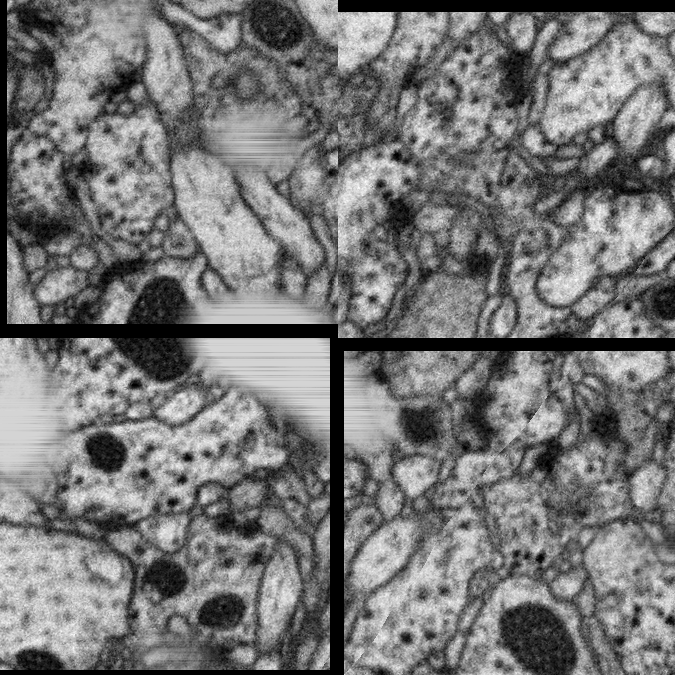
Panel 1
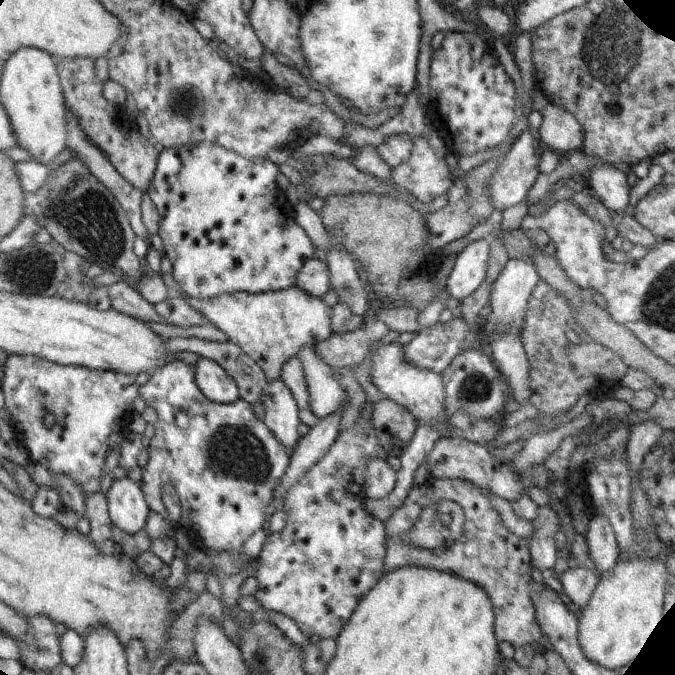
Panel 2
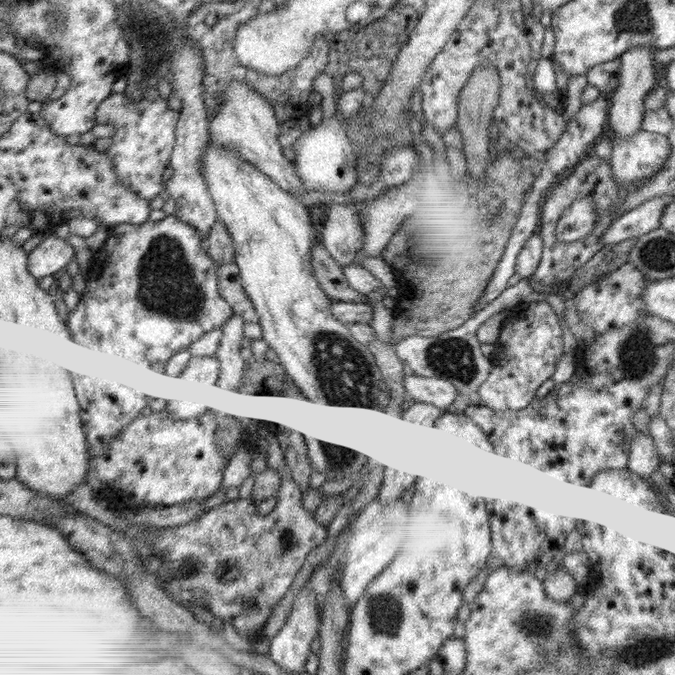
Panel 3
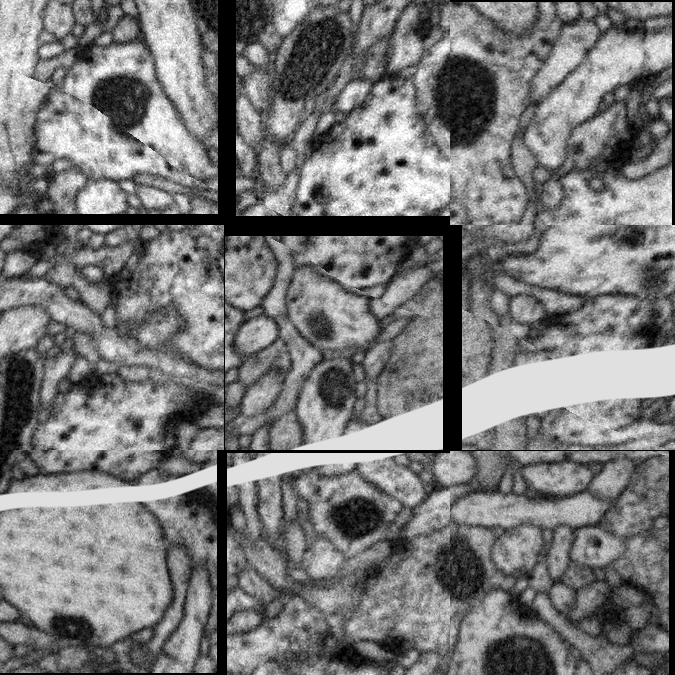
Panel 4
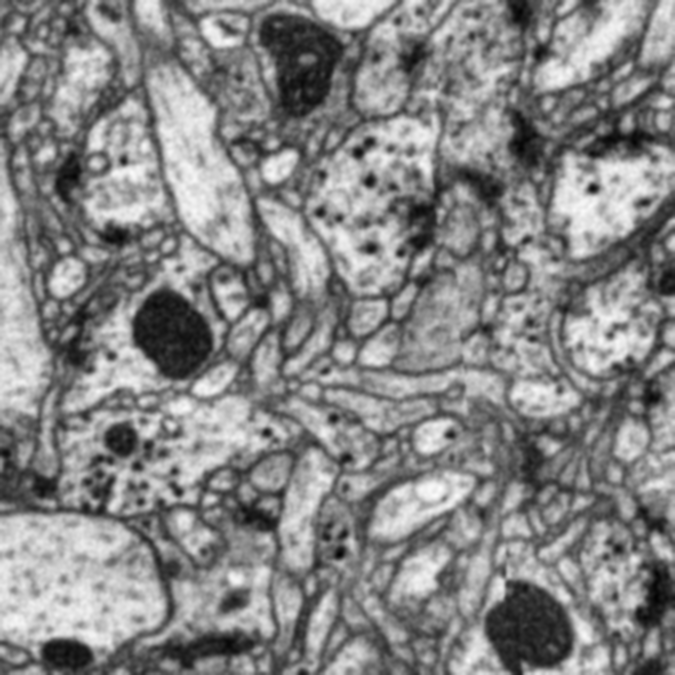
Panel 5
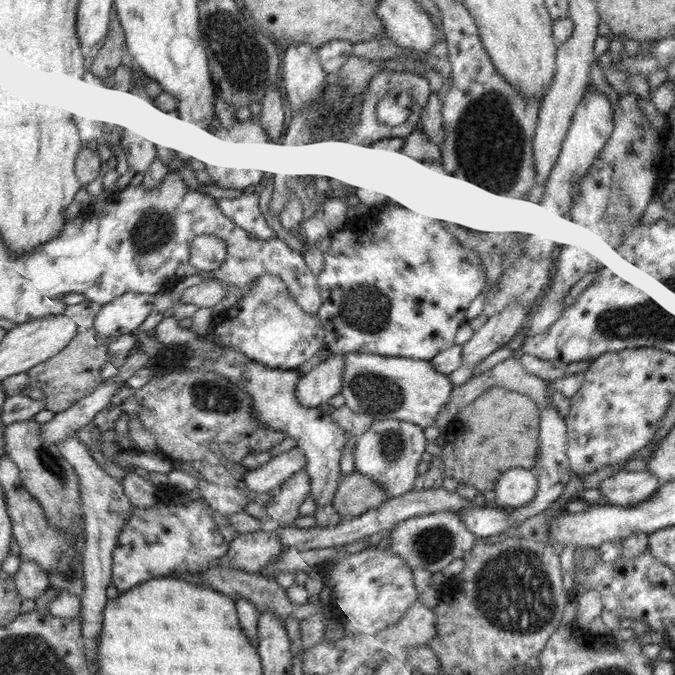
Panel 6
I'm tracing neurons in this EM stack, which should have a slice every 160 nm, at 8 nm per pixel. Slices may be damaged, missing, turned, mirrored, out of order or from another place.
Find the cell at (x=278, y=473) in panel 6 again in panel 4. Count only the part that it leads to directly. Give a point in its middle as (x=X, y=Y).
(x=275, y=356)

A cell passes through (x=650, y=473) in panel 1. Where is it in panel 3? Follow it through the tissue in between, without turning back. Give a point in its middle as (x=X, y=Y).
(x=643, y=461)

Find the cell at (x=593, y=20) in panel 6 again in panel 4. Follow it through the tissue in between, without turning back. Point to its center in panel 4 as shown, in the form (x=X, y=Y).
(x=576, y=38)

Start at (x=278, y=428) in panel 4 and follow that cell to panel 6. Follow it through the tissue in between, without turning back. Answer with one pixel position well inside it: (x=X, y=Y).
(x=355, y=496)

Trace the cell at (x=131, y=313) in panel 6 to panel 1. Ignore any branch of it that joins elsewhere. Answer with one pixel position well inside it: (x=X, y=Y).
(x=60, y=284)

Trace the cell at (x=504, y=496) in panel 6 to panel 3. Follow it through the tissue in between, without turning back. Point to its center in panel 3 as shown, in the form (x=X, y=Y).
(x=437, y=393)

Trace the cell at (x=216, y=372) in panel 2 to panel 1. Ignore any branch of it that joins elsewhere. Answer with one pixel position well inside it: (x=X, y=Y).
(x=219, y=294)

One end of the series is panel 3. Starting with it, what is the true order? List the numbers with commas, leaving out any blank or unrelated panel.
3, 1, 5, 2, 4, 6

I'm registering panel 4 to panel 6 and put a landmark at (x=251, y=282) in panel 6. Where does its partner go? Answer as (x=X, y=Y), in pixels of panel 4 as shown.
(x=242, y=209)

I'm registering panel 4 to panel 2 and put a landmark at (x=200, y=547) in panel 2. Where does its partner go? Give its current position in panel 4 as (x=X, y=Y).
(x=90, y=297)

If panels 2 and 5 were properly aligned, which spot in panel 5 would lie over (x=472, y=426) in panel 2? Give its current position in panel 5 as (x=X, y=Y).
(x=320, y=531)

